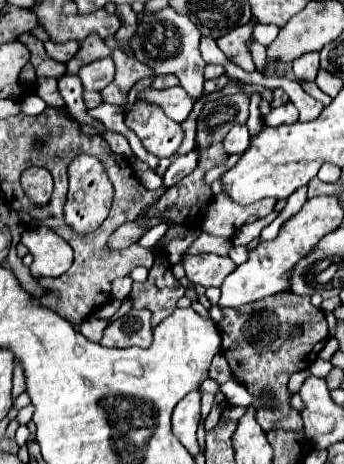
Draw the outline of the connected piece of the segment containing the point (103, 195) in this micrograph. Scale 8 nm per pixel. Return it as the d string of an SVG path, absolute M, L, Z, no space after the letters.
M80 154L78 158L74 158L74 162L70 162L68 178L70 178L70 192L64 208L66 222L80 234L94 232L110 212L110 180L106 168L94 156Z

